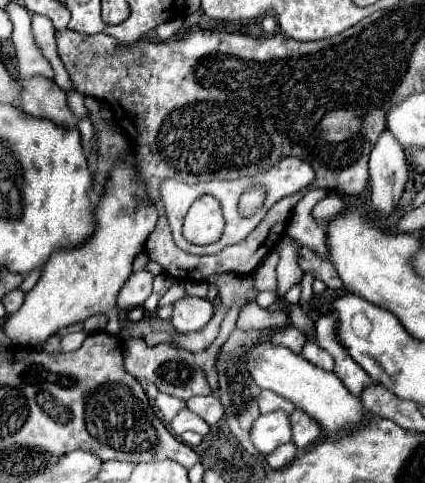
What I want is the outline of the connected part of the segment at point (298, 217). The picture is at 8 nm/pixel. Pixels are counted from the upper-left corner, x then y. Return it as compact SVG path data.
M311 189L295 207L289 225L287 235L291 239L297 239L297 243L315 249L317 257L327 257L327 231L325 227L319 227L317 221L311 217L311 209L319 199L323 199L329 191L327 189Z

